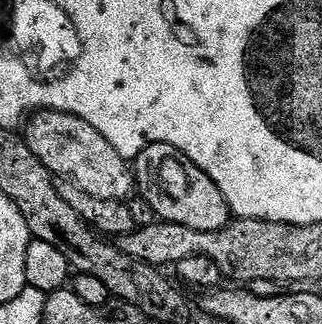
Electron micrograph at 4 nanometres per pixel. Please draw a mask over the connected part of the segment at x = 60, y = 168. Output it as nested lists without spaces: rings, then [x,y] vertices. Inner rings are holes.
[[[40,111],[29,116],[24,127],[24,138],[28,149],[40,157],[50,174],[58,179],[68,179],[76,184],[88,197],[100,197],[100,201],[129,200],[136,191],[131,164],[88,121],[63,111]]]

